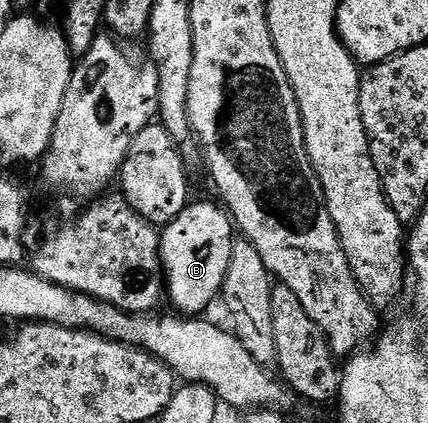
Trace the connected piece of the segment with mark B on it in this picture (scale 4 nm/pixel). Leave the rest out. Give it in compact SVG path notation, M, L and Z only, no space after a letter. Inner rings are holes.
M191 201L160 234L164 290L168 302L182 316L201 315L201 310L208 309L210 301L221 295L224 276L232 260L236 227L229 213L214 202Z

